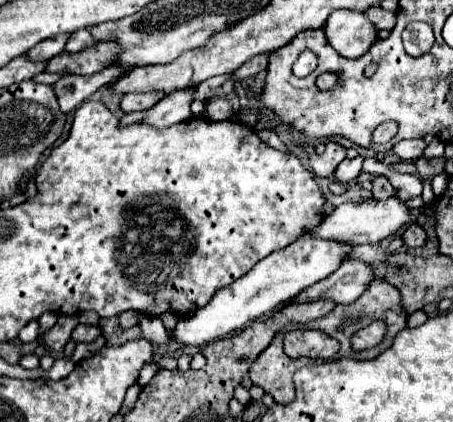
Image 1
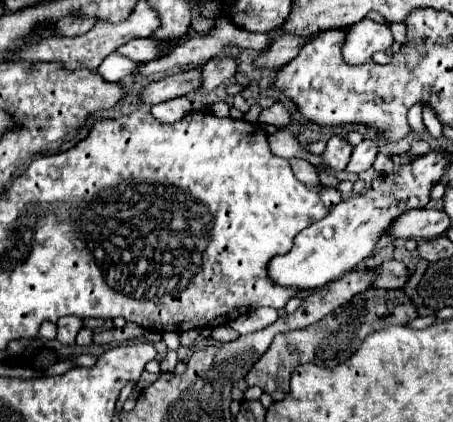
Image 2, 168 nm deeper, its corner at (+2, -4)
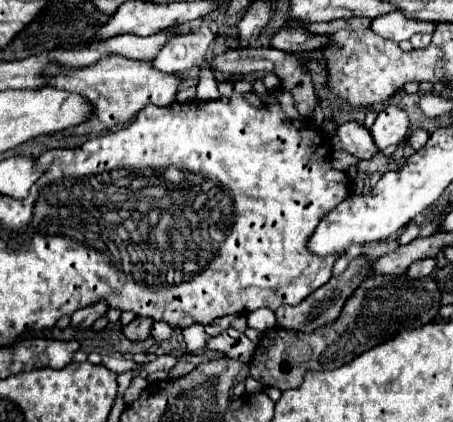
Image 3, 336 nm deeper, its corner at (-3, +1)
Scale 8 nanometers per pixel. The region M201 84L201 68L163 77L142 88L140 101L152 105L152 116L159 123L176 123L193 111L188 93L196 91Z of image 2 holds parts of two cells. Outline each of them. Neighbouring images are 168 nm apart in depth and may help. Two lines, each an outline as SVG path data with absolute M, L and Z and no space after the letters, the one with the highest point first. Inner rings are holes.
M192 68L190 71L176 73L163 77L142 88L139 94L140 101L146 105L156 105L174 99L175 97L187 96L196 91L201 84L201 68Z
M186 96L175 97L174 99L169 99L169 101L164 100L164 103L152 106L152 116L159 123L176 123L193 111L192 103Z

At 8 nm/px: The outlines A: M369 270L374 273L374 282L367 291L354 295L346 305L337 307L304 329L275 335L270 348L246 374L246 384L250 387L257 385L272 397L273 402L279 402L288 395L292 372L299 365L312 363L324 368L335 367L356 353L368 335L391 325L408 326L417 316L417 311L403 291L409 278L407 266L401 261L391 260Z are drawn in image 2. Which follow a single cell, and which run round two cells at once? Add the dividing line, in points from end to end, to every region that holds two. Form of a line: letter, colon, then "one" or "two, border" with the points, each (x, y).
A: two, border (371, 288), (387, 288), (402, 289)

